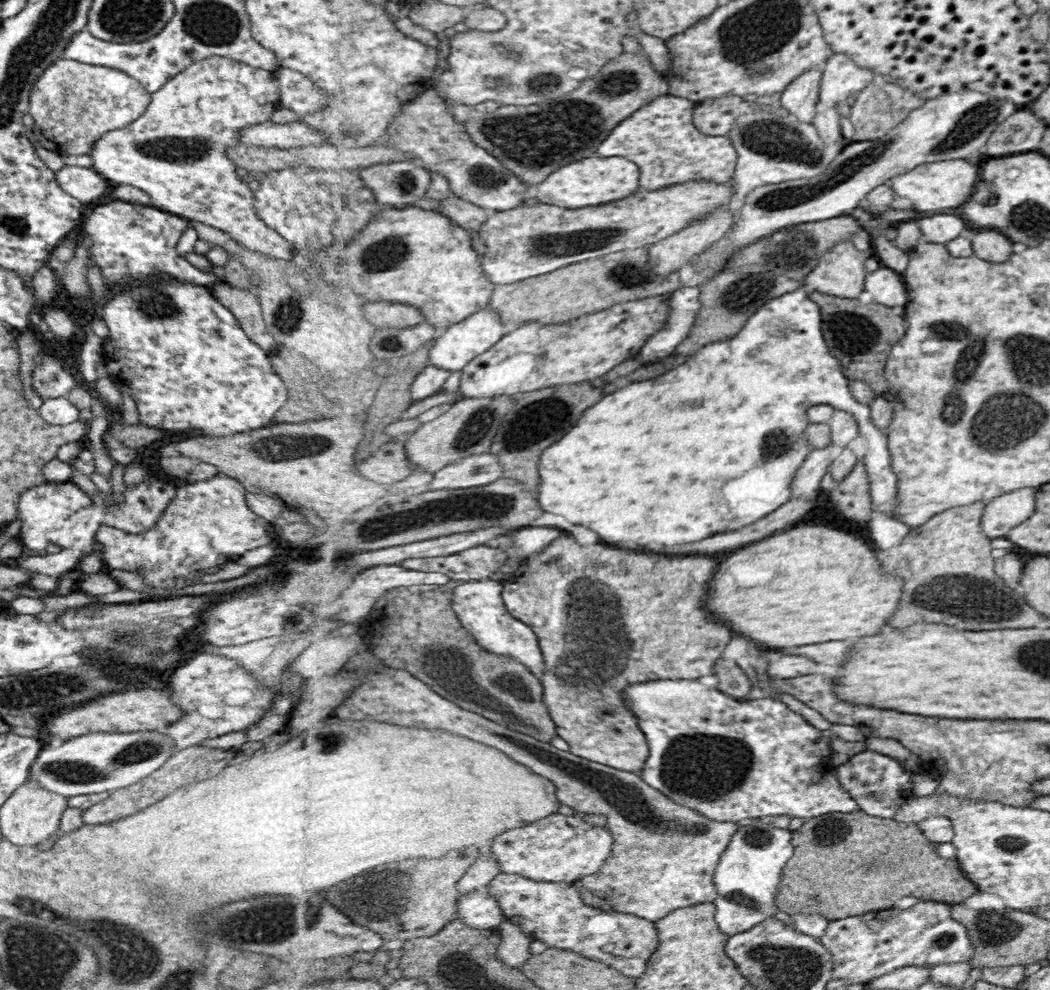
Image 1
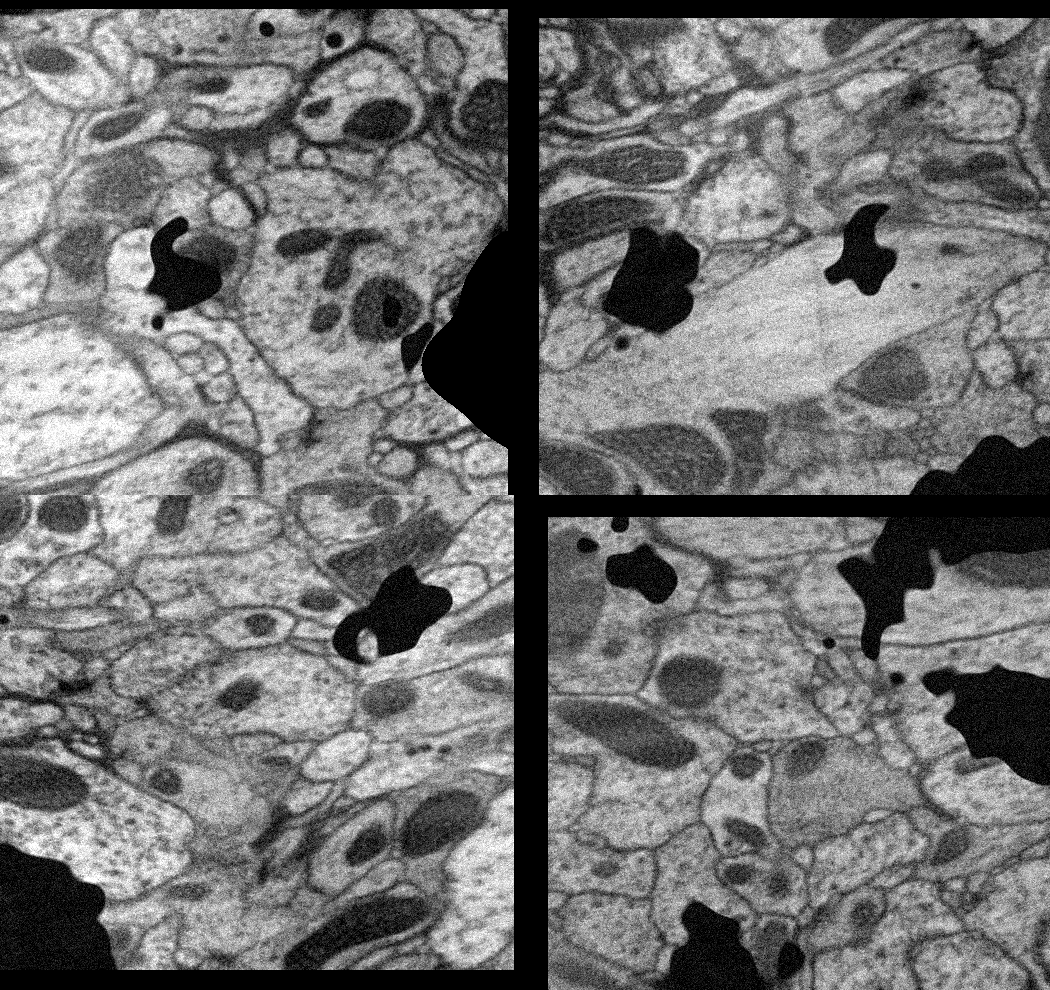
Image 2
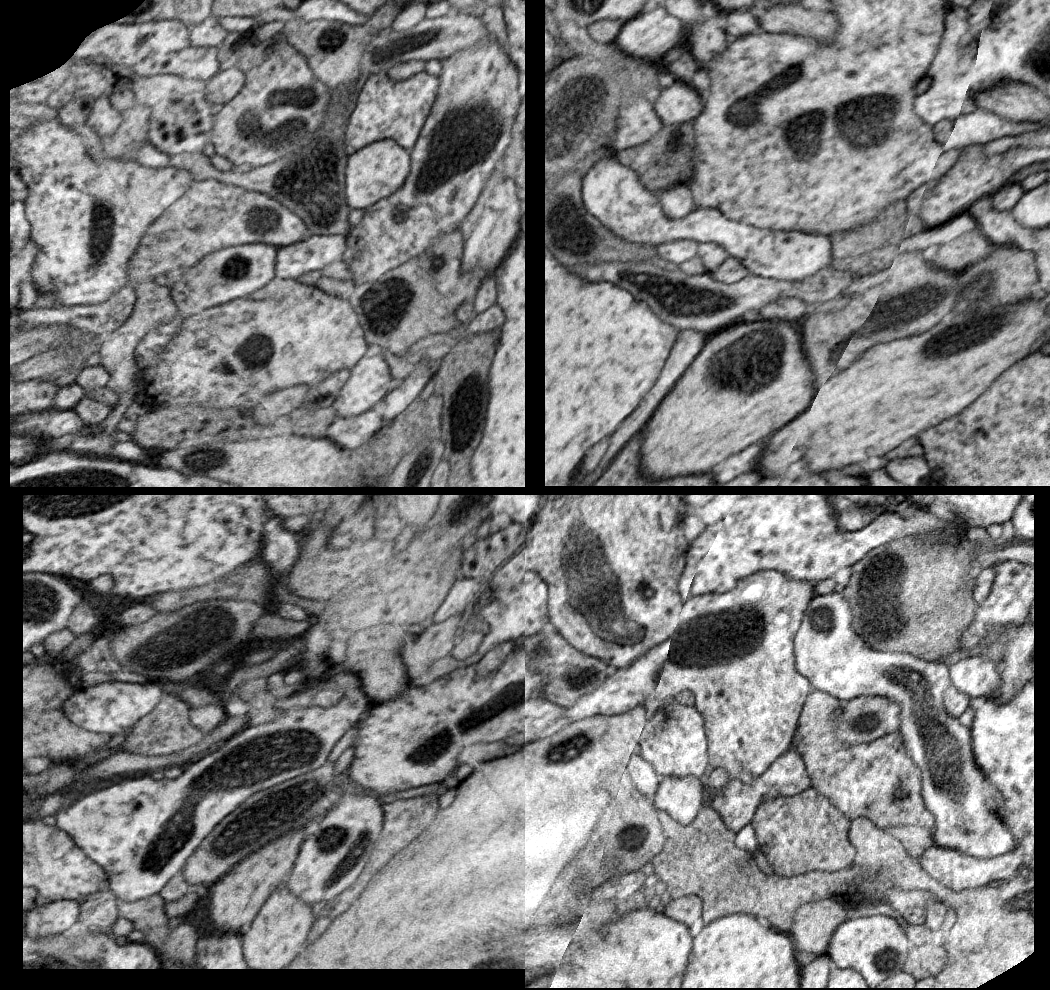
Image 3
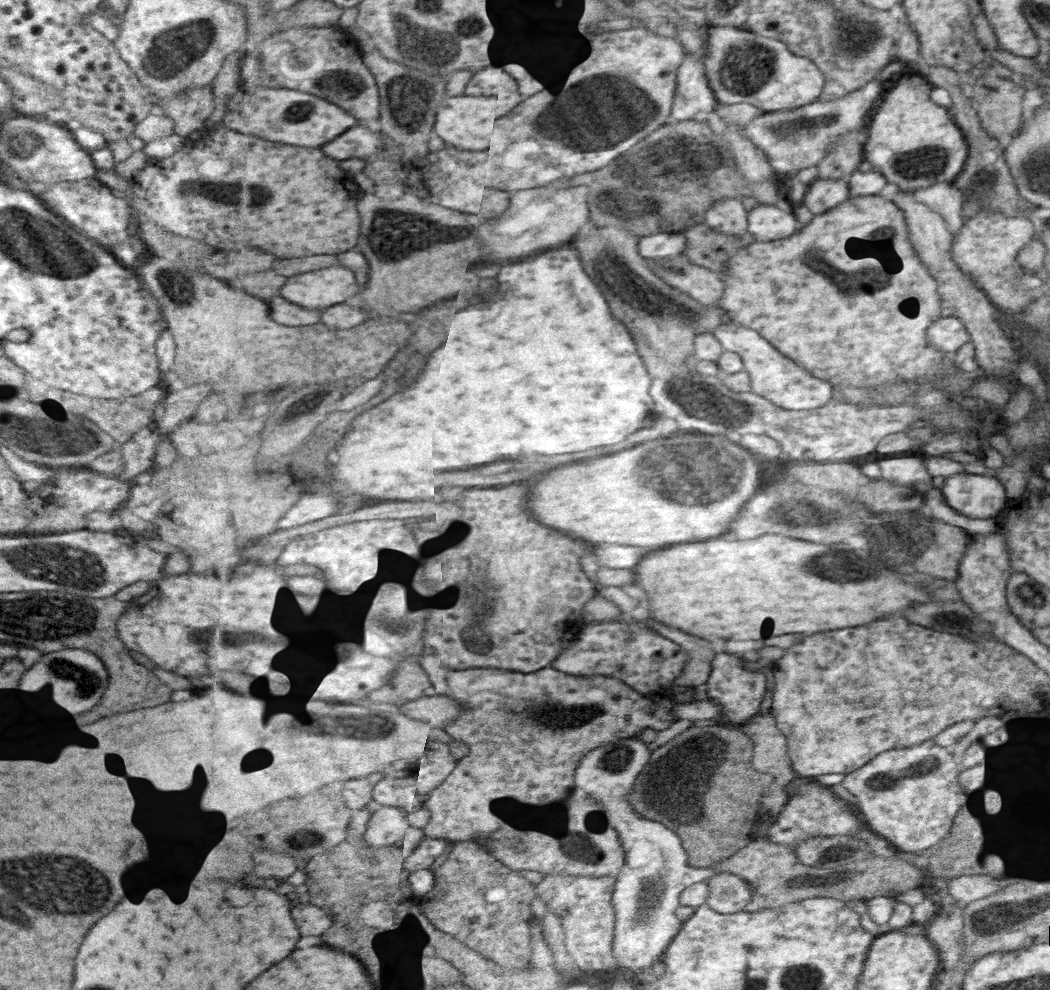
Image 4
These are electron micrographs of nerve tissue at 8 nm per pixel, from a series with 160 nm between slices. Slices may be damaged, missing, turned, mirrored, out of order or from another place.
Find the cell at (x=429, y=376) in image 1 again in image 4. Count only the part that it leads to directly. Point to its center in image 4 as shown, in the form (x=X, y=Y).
(x=285, y=312)

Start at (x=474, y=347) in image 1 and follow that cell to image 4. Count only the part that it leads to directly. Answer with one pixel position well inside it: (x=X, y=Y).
(x=336, y=285)

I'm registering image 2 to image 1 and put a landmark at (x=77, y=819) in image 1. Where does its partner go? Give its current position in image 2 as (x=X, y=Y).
(x=609, y=342)

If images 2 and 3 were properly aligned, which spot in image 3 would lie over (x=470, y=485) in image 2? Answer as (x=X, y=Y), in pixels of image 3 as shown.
(x=1039, y=237)

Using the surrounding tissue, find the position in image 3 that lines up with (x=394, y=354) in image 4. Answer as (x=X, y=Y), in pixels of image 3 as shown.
(x=447, y=415)

